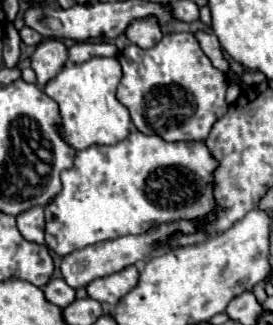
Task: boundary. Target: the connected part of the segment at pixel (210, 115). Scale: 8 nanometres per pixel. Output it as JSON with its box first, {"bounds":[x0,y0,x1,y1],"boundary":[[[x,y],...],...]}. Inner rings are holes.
{"bounds":[117,32,229,142],"boundary":[[[189,32],[181,34],[167,34],[163,36],[153,48],[139,48],[135,44],[127,46],[119,54],[119,62],[123,66],[123,78],[117,88],[117,100],[127,106],[133,124],[139,132],[157,134],[163,140],[177,142],[177,140],[205,140],[213,128],[213,124],[227,112],[225,92],[229,88],[229,80],[225,72],[217,70],[211,60],[201,52],[195,36]]]}

